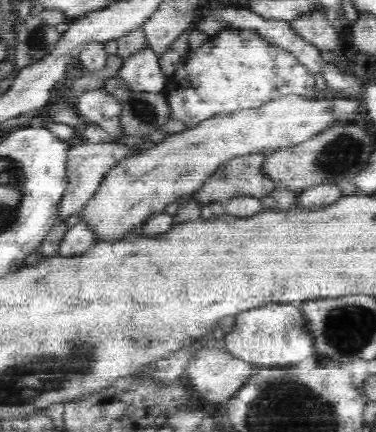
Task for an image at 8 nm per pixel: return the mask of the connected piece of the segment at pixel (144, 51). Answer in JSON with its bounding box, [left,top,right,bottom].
[118,42,165,94]

